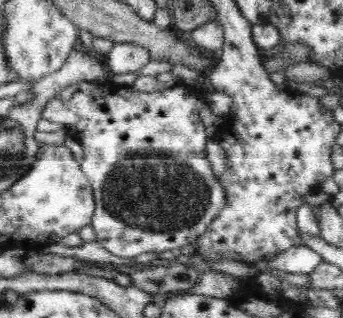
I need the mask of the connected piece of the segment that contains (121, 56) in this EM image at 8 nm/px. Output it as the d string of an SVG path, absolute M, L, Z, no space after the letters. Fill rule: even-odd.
M115 44L102 59L105 69L112 74L132 73L151 60L150 53L137 44Z

